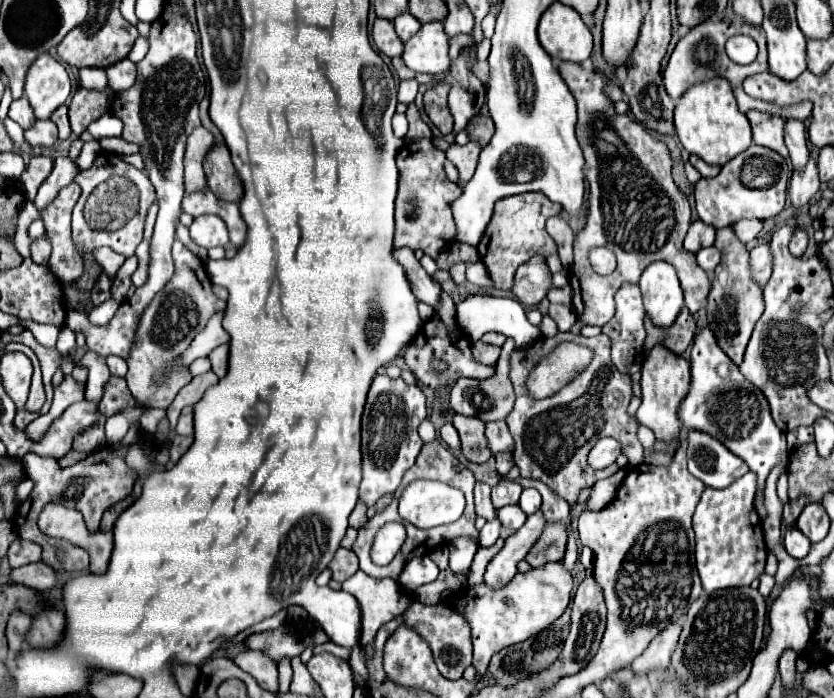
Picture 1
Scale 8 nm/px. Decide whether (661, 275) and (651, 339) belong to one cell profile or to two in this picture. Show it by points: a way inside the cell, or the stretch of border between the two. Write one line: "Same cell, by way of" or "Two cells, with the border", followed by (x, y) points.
Two cells, with the border (646, 315), (652, 319), (654, 324), (662, 328), (669, 328), (685, 305)

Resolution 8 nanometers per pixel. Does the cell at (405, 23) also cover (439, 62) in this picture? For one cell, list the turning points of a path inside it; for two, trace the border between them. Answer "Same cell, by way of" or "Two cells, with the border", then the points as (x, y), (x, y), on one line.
Two cells, with the border (404, 43), (412, 38), (423, 25)

